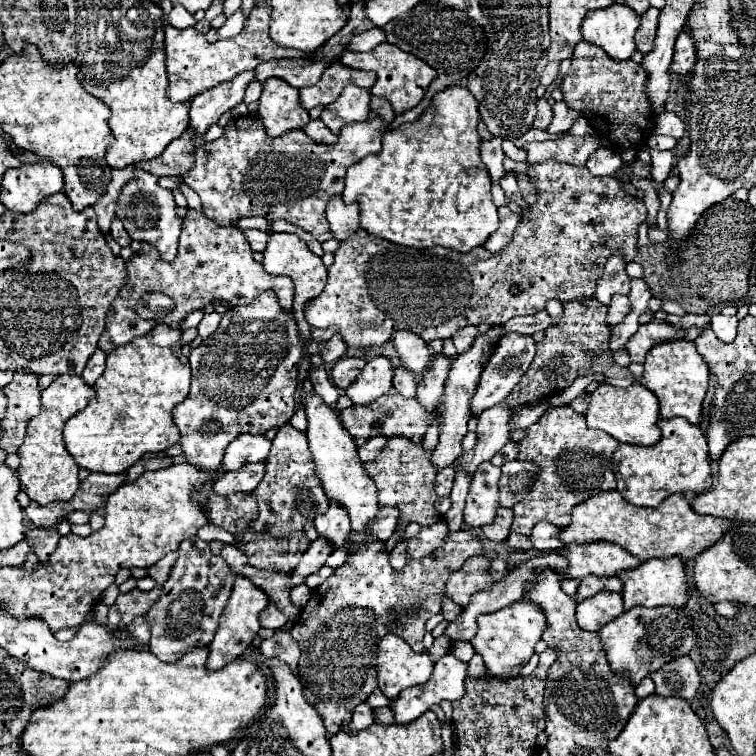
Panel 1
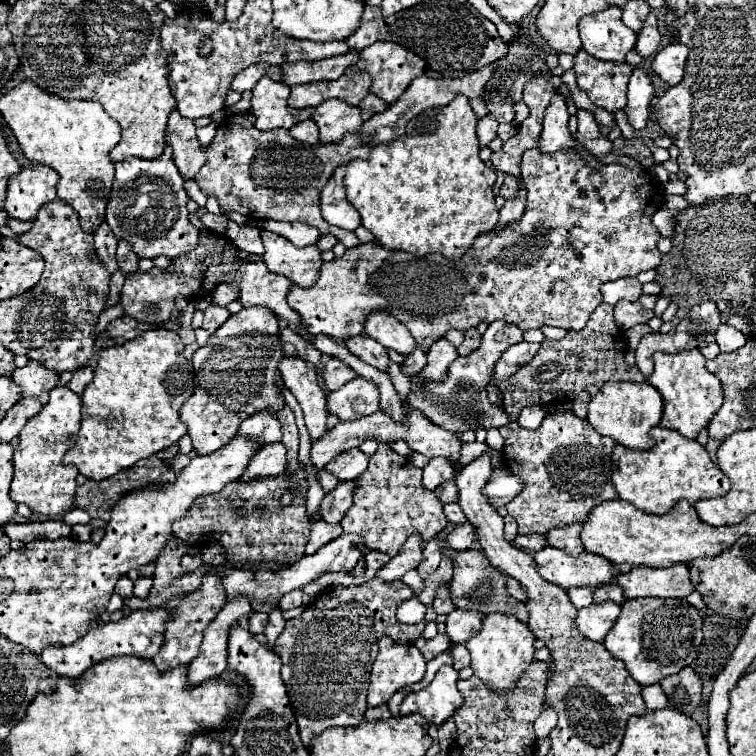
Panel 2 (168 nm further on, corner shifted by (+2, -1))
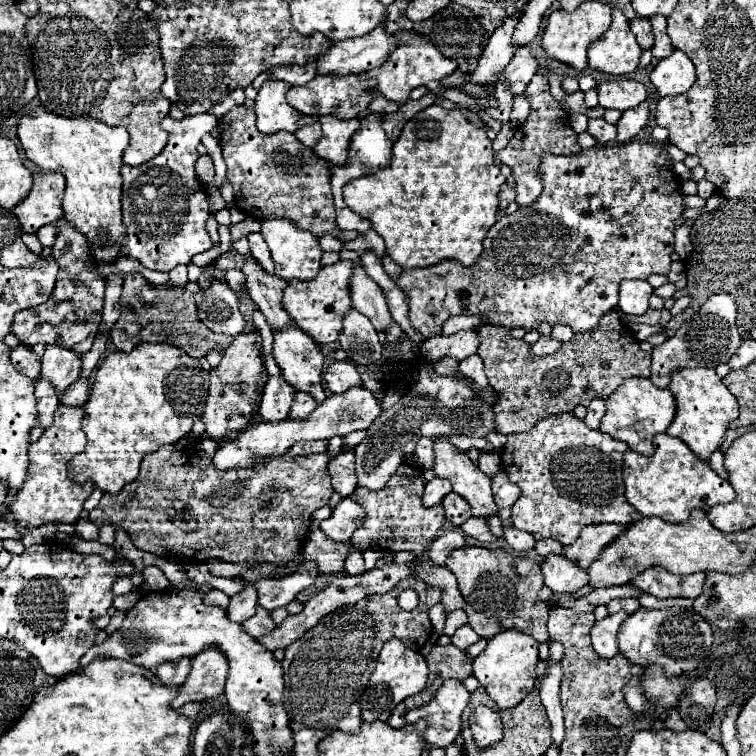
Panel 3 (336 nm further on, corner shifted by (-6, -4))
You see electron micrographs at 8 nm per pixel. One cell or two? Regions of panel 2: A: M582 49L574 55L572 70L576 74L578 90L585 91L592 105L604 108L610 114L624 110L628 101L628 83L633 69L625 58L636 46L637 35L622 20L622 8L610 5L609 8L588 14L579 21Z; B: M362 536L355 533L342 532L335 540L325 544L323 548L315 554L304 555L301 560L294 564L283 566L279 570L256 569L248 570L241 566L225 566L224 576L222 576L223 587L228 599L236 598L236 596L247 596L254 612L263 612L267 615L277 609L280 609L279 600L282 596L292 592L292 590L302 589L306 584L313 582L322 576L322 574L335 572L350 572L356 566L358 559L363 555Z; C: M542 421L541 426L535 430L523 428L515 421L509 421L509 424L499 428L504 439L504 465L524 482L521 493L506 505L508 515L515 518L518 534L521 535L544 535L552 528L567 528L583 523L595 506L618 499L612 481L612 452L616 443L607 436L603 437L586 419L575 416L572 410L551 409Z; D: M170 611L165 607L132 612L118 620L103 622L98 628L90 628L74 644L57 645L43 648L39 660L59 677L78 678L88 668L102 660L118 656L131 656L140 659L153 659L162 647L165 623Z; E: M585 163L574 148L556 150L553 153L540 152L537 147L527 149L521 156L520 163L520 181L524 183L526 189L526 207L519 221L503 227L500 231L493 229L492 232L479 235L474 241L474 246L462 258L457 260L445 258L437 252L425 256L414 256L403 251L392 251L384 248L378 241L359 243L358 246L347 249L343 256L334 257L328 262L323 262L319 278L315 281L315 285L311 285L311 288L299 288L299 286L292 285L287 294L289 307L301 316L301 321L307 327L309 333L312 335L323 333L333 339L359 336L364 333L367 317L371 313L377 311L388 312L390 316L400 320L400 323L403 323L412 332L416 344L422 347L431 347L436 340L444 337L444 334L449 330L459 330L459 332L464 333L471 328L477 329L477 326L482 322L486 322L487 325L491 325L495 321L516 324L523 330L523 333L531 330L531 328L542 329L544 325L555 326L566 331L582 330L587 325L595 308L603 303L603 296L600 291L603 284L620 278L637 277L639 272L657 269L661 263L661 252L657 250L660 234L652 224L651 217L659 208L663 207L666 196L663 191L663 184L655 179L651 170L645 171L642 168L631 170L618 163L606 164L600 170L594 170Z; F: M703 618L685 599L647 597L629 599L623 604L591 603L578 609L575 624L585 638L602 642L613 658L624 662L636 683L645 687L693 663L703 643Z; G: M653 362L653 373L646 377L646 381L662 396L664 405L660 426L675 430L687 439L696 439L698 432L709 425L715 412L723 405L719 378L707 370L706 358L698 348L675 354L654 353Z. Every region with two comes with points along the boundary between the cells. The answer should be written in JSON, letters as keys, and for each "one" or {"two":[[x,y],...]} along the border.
{"A":{"two":[[581,49],[601,60],[624,61]]},"B":"one","C":"one","D":"one","E":"one","F":{"two":[[622,604],[617,619],[608,630],[602,642]]},"G":"one"}

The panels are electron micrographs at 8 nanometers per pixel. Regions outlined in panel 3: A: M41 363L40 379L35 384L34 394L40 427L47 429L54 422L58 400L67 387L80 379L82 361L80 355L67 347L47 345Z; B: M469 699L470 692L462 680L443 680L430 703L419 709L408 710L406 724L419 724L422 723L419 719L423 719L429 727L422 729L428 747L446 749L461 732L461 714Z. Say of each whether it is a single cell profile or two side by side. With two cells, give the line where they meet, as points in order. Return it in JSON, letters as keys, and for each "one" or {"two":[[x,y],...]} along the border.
{"A":{"two":[[40,378],[46,378],[52,383],[55,394],[59,398]]},"B":"one"}

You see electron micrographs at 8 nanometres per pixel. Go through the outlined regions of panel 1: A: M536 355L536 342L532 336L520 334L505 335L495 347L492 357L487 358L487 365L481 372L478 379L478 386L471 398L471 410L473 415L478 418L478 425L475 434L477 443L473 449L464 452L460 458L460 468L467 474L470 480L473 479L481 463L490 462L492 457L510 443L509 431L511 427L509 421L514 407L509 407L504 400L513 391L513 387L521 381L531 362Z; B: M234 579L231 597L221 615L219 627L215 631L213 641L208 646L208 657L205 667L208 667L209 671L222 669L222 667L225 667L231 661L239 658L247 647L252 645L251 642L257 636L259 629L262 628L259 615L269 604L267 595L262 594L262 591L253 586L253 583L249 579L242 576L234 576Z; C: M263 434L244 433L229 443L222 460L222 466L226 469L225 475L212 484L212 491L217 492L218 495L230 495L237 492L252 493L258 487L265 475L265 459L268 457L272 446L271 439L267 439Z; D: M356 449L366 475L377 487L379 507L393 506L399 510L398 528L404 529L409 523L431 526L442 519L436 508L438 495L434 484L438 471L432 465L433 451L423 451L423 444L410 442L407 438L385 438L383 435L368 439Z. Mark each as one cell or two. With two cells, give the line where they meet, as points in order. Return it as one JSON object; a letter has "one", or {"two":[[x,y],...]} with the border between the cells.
{"A":{"two":[[503,401],[501,400],[483,410],[478,417]]},"B":"one","C":{"two":[[264,461],[247,462],[233,470],[226,471]]},"D":{"two":[[386,438],[384,445],[376,456],[363,464]]}}

